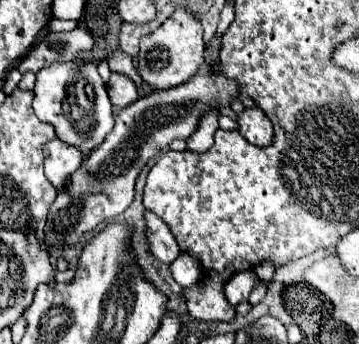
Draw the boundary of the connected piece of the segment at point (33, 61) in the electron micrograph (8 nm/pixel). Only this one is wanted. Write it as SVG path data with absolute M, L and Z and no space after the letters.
M75 27L71 31L63 31L63 33L53 31L39 45L35 45L25 55L25 59L19 61L17 69L21 73L27 73L27 71L37 73L39 69L49 67L55 61L63 61L63 63L77 61L79 55L83 51L91 51L93 45L95 45L93 37L81 27Z

